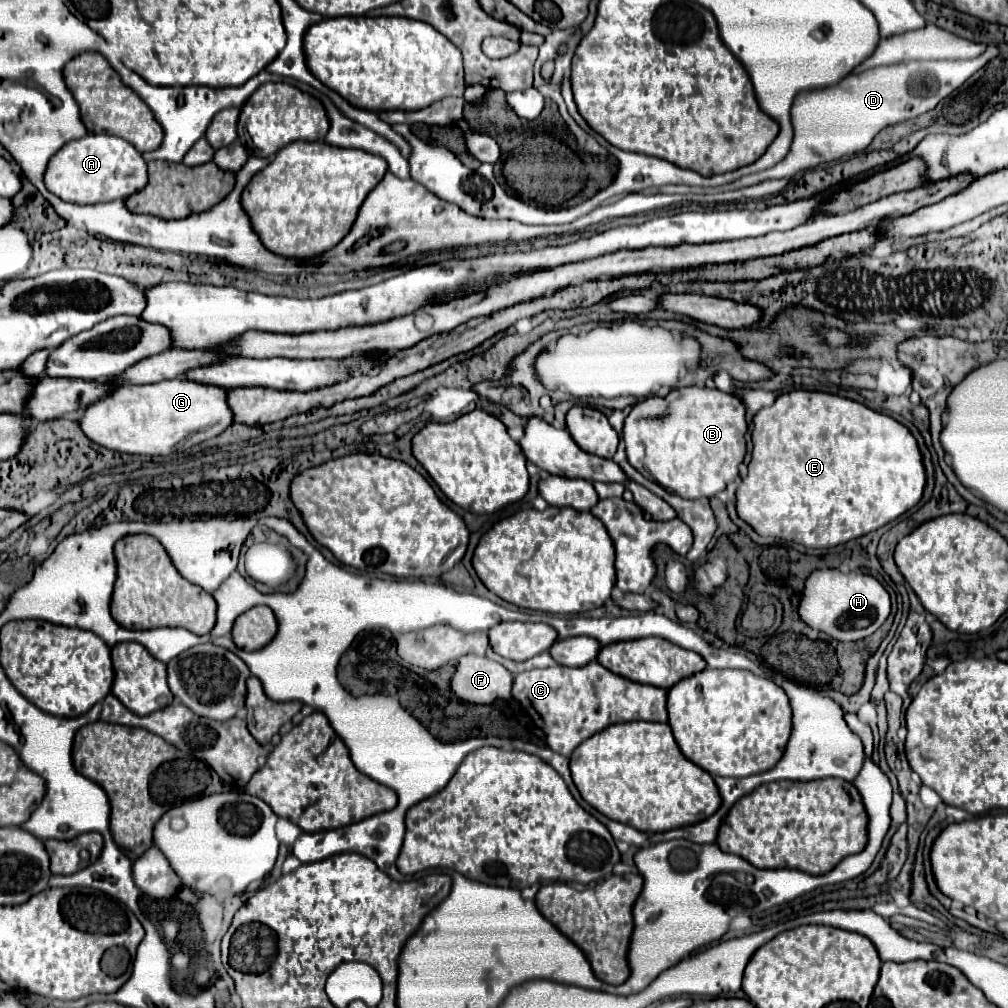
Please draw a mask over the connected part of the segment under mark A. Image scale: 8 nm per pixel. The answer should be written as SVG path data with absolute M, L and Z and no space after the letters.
M87 134L63 146L49 162L45 172L45 186L55 196L75 204L111 202L129 198L147 186L147 162L127 140L107 134Z

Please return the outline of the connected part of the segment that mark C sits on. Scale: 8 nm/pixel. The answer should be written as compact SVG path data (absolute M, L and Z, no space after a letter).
M597 660L581 668L551 666L521 672L513 678L513 698L523 704L533 722L545 732L553 752L569 756L583 740L601 732L609 724L629 720L667 722L667 690L631 682L619 674L611 674Z

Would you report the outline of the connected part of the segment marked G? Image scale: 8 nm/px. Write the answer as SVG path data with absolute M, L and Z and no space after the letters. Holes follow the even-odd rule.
M175 378L157 384L123 386L111 396L91 404L79 418L79 424L83 426L87 438L115 452L149 456L185 452L195 444L219 436L233 422L233 414L227 406L229 390L201 384L203 382L191 382L189 378ZM147 420L157 422L147 426Z

